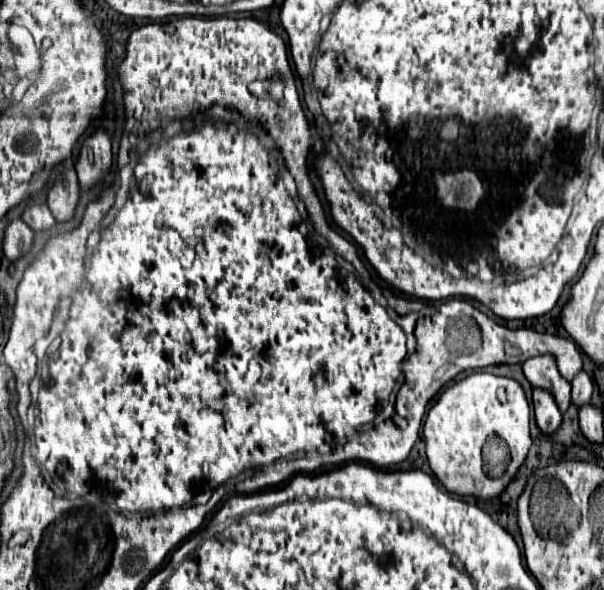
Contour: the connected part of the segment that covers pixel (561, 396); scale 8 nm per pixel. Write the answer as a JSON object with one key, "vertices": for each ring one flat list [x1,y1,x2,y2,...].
{"vertices":[[552,356,530,358,522,364,522,370,524,370,524,376,532,388,542,388,542,390,550,392,562,414,568,410,570,384,564,382,564,378,560,376,560,372,556,368,556,360]]}

